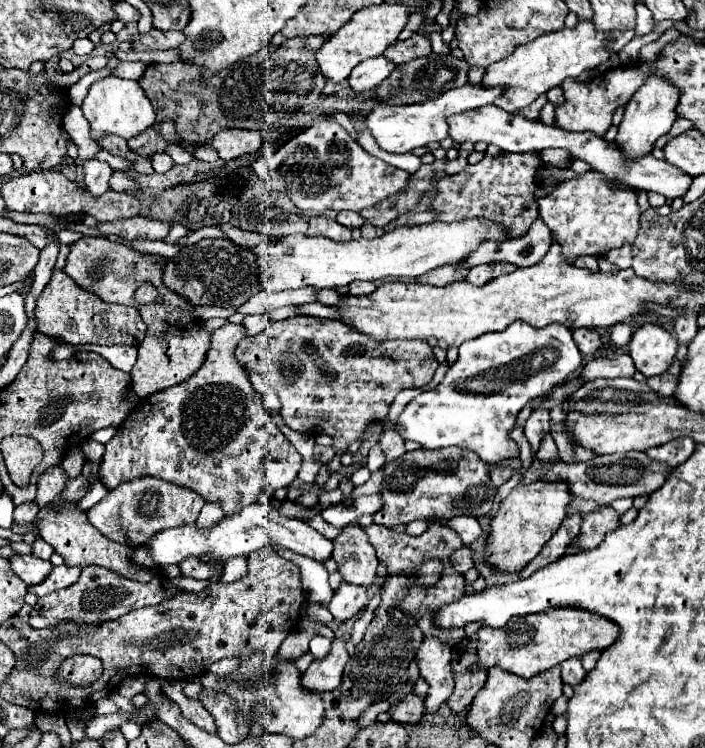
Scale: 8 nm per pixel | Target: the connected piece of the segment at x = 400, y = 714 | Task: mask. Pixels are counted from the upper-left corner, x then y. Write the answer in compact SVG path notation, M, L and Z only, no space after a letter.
M418 694L404 696L396 706L390 708L390 714L392 714L392 720L398 720L404 724L416 724L426 714L424 696L418 696Z

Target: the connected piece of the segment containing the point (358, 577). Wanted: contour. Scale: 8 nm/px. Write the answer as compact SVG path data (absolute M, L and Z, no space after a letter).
M346 524L332 544L332 558L338 562L342 578L350 584L370 586L376 578L378 560L368 536L364 536L364 530L358 524Z

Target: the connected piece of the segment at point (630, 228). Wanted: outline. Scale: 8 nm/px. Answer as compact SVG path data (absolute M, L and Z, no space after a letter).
M596 170L560 182L546 198L538 198L538 210L546 226L552 230L552 238L562 244L562 254L570 264L576 256L600 256L610 248L632 242L640 228L636 192L632 188L612 186L612 182Z

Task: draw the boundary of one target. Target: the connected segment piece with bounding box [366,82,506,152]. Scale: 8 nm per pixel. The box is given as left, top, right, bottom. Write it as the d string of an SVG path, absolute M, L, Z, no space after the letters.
M464 84L462 88L452 88L444 92L442 96L426 102L416 102L416 104L404 104L404 106L394 106L394 104L376 104L376 108L366 116L366 126L380 144L382 150L388 152L410 152L414 148L422 148L428 142L442 142L448 138L448 116L476 110L486 104L494 104L506 88L494 86L486 88L482 84Z

